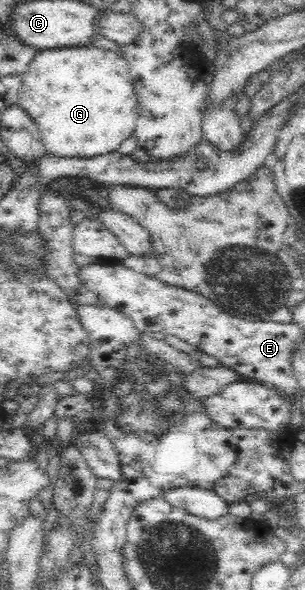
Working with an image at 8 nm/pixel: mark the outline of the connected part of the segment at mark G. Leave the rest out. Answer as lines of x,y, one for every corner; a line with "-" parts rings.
103,43
96,46
90,45
86,48
62,48
54,50
42,50
34,59
30,61
27,71
21,77
21,90
18,93
17,104
27,112
27,116
36,124
38,132
41,136
41,141
46,151
46,155
52,155
67,159
91,159
97,156
102,156
111,152
122,150
118,146
124,145
127,138
130,138
135,131
136,124
139,118
139,102
134,88
134,81
129,73
129,64
122,57
121,50
105,45

